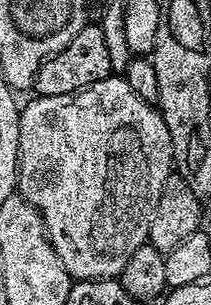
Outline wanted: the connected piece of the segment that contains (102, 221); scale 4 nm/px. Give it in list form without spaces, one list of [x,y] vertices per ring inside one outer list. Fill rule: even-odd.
[[[109,76],[98,80],[93,86],[79,90],[77,94],[63,94],[62,96],[32,96],[27,103],[23,103],[20,112],[20,127],[18,128],[18,194],[44,216],[44,231],[48,233],[50,244],[62,260],[62,268],[74,280],[89,278],[119,279],[122,268],[130,256],[138,248],[146,245],[150,232],[150,220],[154,220],[154,208],[158,208],[158,196],[162,196],[162,184],[174,173],[172,161],[172,145],[170,144],[170,128],[166,128],[166,120],[159,109],[149,99],[138,96],[130,88],[130,84],[122,76]]]

